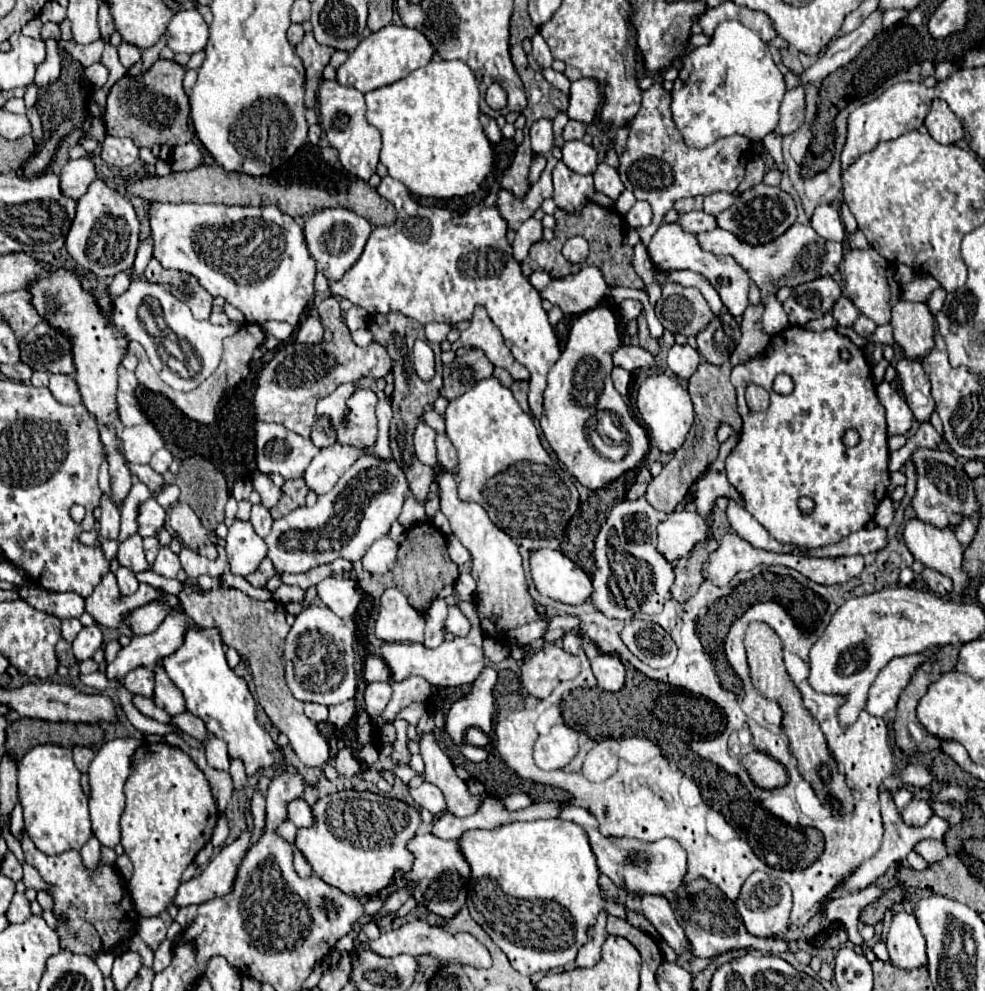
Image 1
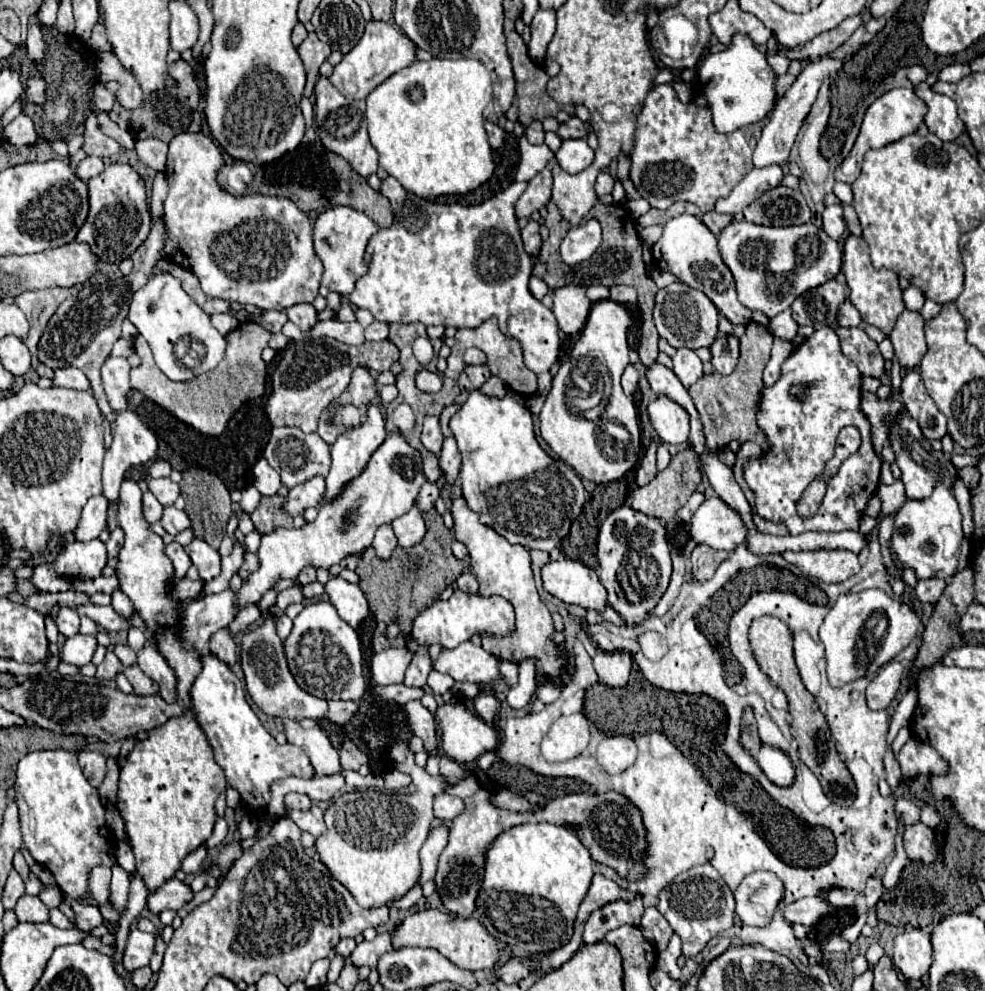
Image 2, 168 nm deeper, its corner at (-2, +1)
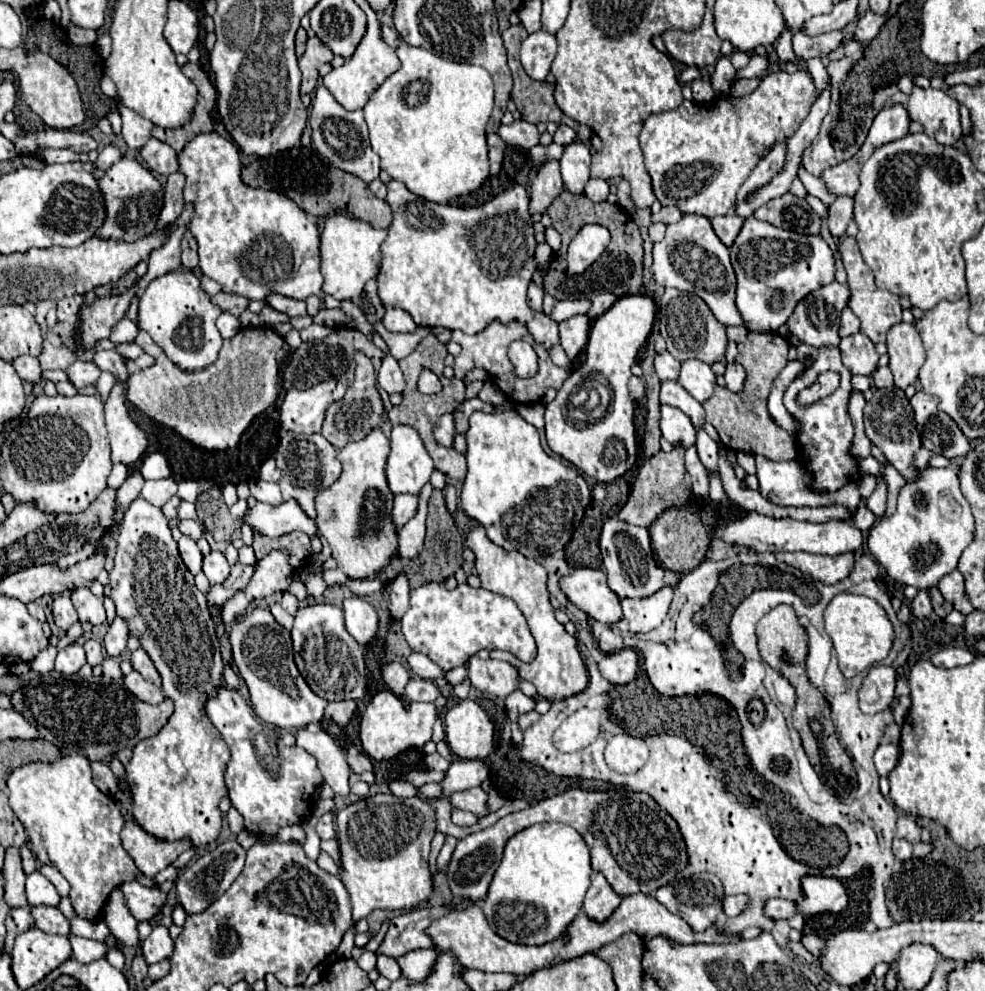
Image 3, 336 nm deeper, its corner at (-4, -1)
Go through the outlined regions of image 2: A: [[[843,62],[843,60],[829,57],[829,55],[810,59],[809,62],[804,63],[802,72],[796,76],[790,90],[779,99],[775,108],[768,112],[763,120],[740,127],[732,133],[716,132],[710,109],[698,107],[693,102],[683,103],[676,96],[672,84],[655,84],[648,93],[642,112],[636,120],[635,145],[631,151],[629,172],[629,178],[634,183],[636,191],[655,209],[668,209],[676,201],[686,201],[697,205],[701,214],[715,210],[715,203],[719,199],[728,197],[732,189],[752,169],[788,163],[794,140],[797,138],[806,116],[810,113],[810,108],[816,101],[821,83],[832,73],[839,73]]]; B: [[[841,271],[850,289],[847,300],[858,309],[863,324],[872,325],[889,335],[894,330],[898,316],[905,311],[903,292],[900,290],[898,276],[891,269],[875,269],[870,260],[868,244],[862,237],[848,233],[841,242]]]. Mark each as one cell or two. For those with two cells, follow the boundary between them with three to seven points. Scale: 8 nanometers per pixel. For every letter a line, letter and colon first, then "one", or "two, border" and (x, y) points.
A: two, border (772, 111), (760, 130), (758, 140), (752, 151), (752, 164), (754, 168)
B: one

